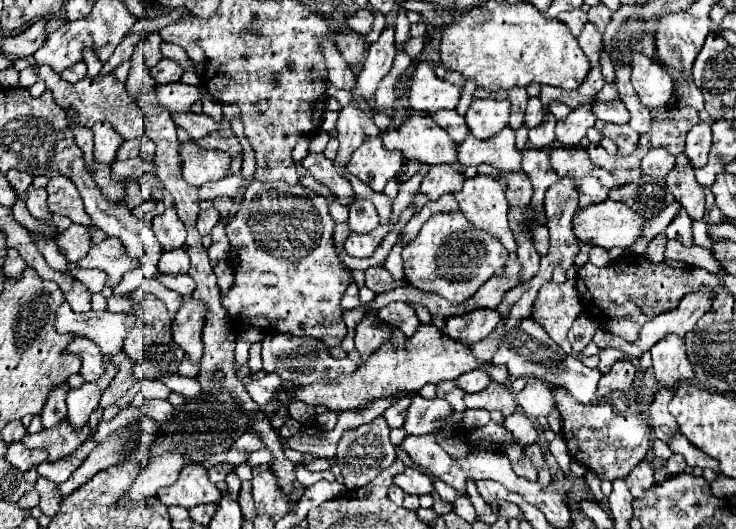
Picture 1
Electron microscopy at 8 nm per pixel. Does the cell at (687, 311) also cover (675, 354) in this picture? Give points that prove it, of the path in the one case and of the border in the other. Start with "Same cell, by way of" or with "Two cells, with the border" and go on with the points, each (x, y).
Two cells, with the border (650, 352), (650, 350), (659, 341), (661, 341), (661, 339), (667, 337), (667, 335), (675, 334), (679, 337), (684, 338)

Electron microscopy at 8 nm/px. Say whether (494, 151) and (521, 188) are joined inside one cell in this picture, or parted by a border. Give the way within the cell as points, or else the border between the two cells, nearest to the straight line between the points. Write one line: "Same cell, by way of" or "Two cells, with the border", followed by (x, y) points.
Two cells, with the border (476, 166), (482, 164), (492, 165), (493, 167), (495, 167), (495, 169), (499, 169), (499, 171), (504, 171), (505, 173), (518, 173), (522, 170)

